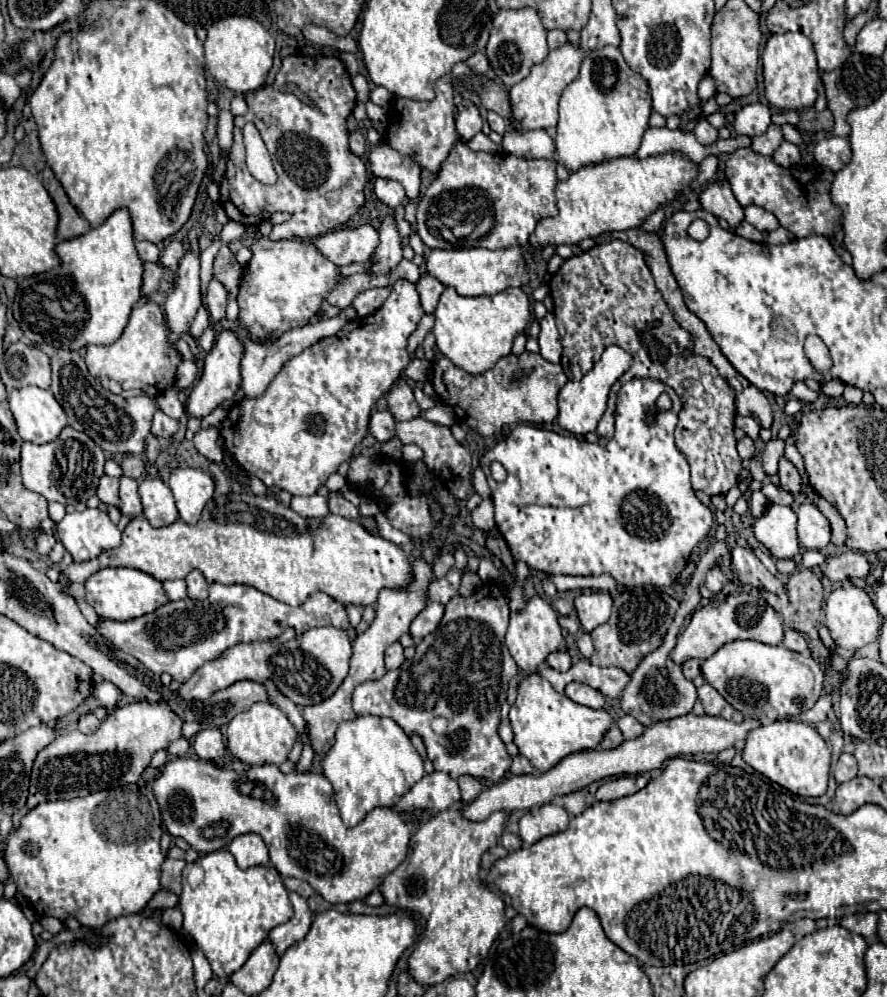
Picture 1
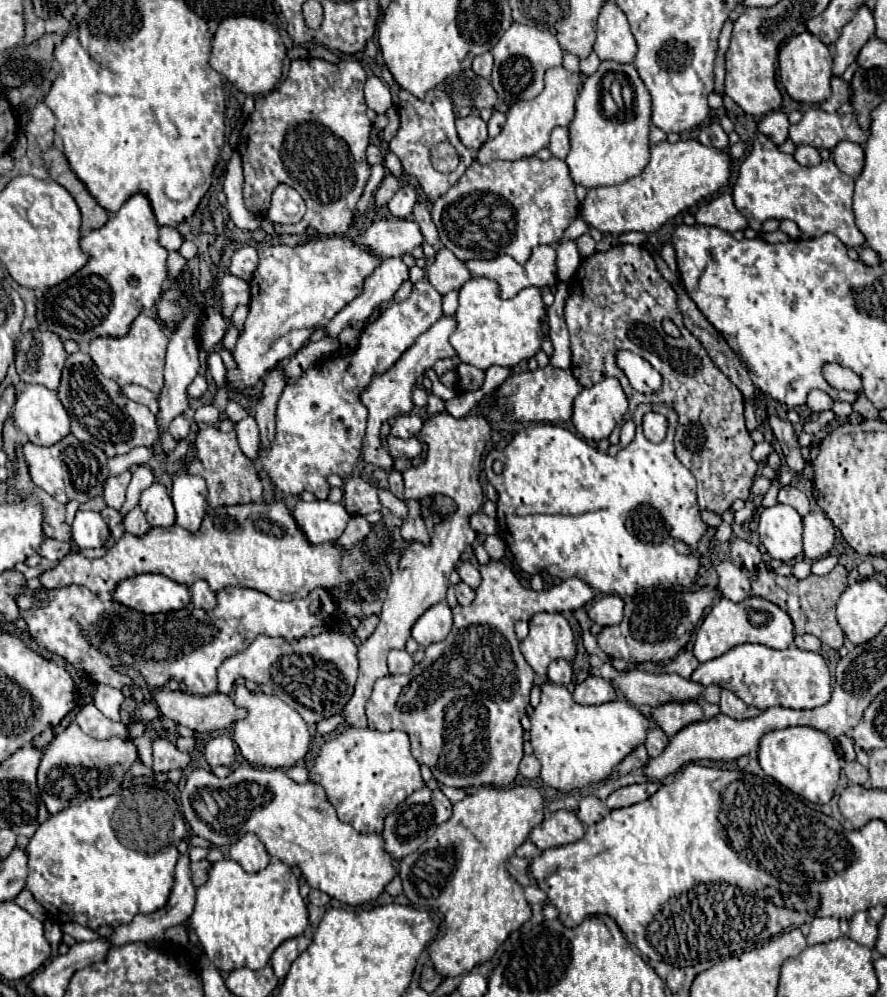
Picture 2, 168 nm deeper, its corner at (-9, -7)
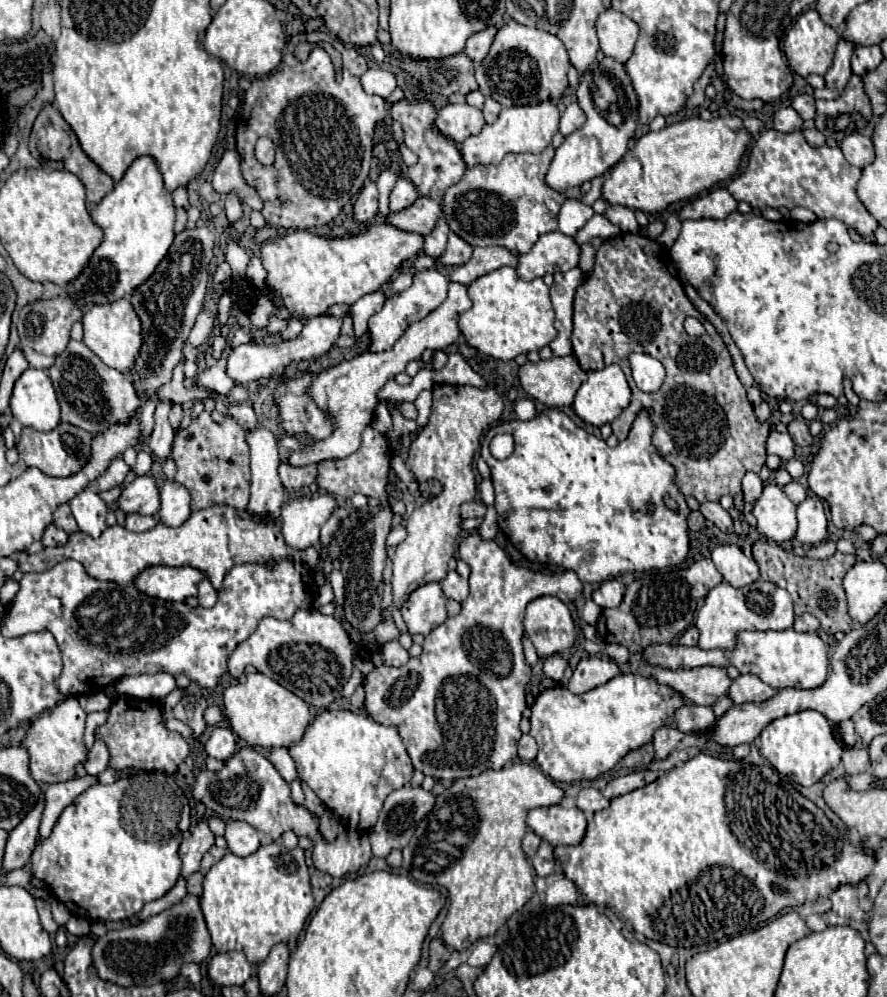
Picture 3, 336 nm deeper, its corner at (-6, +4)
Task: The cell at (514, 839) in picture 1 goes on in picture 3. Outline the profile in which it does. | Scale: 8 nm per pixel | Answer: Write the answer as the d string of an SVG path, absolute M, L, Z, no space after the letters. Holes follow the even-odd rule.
M528 831L526 837L524 837L524 841L522 841L522 851L524 851L528 857L532 857L532 855L536 853L540 841L542 841L542 839L540 839L534 831Z

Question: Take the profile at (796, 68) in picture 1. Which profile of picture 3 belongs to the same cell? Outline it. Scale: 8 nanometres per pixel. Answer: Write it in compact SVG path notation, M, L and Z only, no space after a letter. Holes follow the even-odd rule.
M814 9L806 11L798 17L784 39L784 55L790 69L800 77L812 73L824 77L832 65L838 39L838 33L822 23Z

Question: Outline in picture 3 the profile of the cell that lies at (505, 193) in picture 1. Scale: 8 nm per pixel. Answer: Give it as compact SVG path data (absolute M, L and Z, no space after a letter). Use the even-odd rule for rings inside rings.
M548 145L542 153L508 153L498 165L466 167L460 183L446 189L442 197L442 213L450 231L462 237L472 247L498 245L512 253L528 253L542 233L556 231L558 209L566 197L582 199L578 187L562 193L546 185L546 169L554 159L554 147Z

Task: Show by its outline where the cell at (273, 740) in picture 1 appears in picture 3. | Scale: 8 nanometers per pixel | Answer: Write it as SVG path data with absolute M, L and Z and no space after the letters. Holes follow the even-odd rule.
M248 673L242 681L230 685L224 691L224 709L232 731L250 747L262 749L294 745L294 741L302 739L302 733L310 723L308 705L262 673Z

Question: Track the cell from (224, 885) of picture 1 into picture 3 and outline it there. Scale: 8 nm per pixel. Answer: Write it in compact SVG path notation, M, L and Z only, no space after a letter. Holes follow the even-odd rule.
M274 841L270 845L260 847L256 853L248 857L226 853L204 877L204 893L200 897L200 907L212 937L212 945L218 953L242 951L250 963L262 963L276 943L286 943L292 937L298 937L306 923L306 917L314 907L304 851L286 849L280 841Z

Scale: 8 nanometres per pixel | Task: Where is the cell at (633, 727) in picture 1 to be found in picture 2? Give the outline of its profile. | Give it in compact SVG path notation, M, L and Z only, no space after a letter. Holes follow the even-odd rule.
M651 728L649 730L647 740L645 740L645 748L647 748L647 752L649 752L651 758L659 756L665 750L667 744L669 744L669 736L661 728Z

